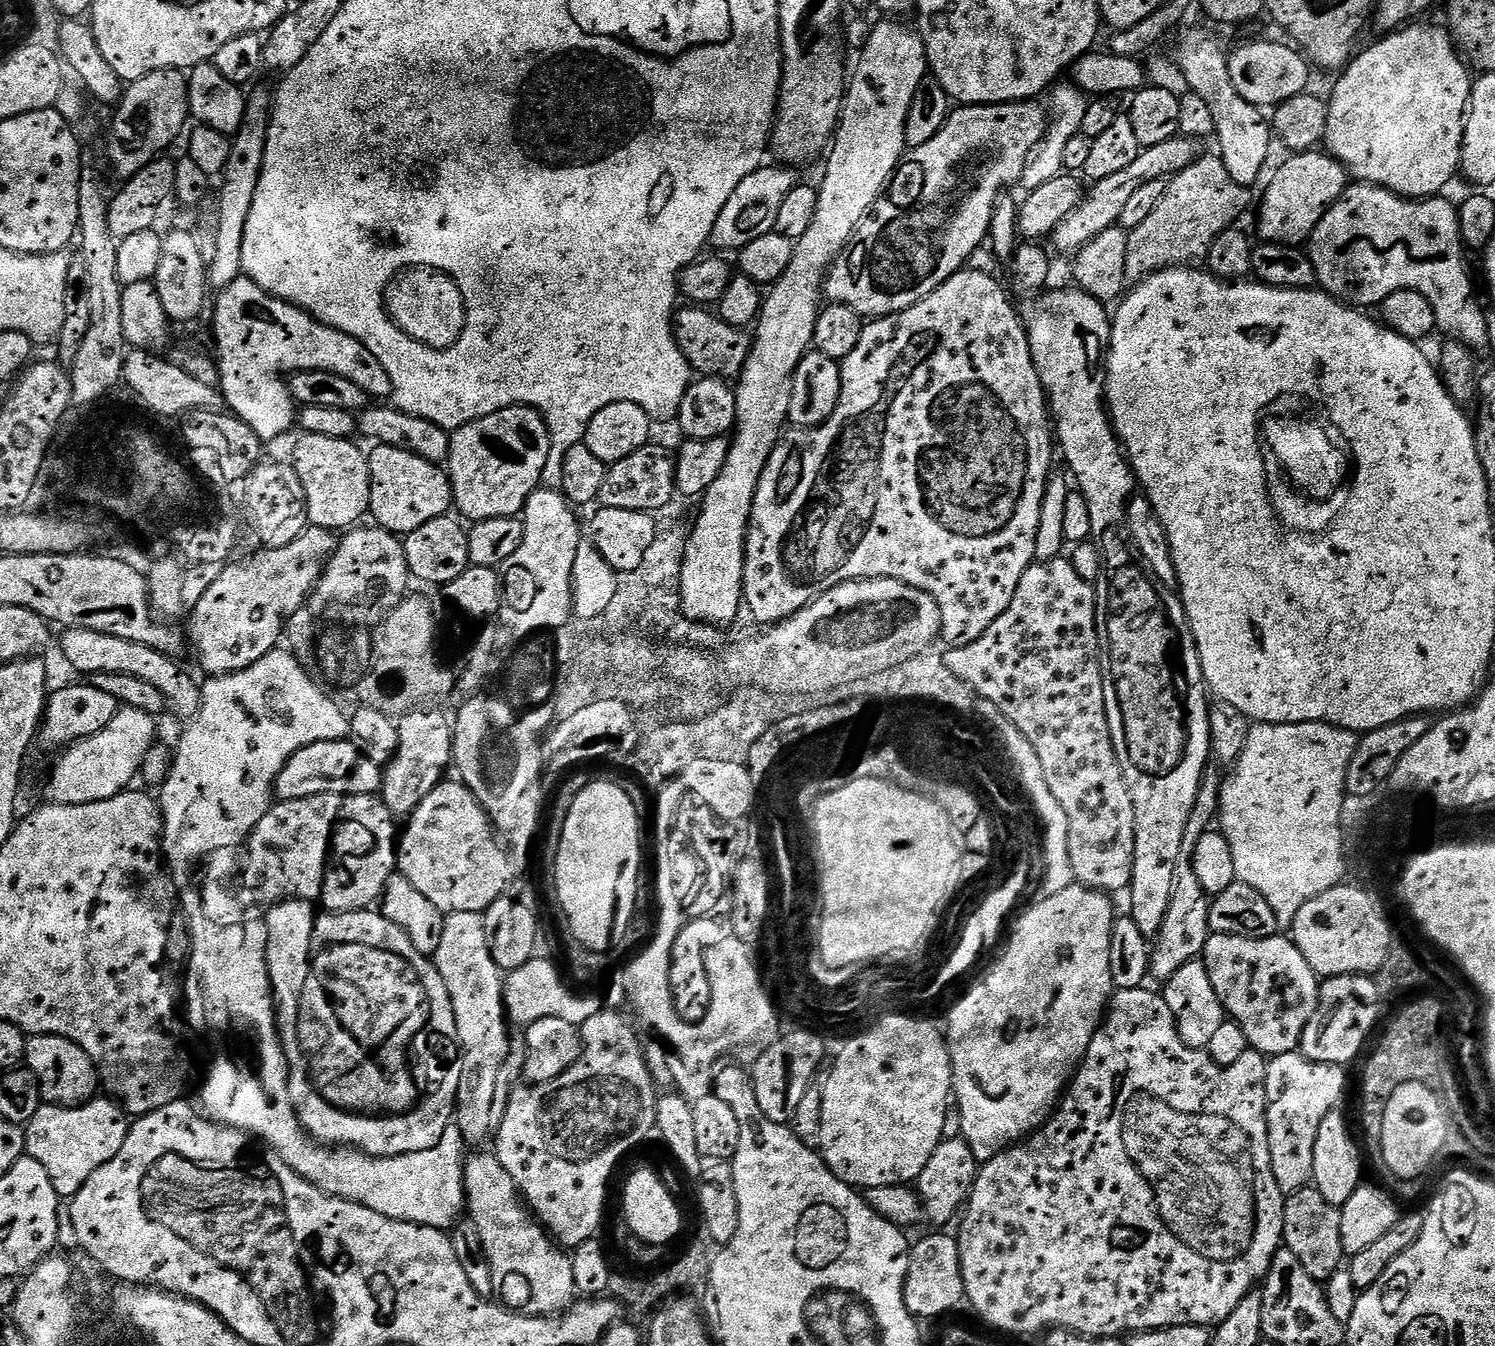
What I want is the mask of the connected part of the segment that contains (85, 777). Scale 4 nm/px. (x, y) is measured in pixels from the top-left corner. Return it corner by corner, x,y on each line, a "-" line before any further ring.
121,707
116,717
98,734
88,736
67,749
52,772
48,792
57,804
89,804
114,798
125,791
140,772
152,743
156,740
156,723
149,712

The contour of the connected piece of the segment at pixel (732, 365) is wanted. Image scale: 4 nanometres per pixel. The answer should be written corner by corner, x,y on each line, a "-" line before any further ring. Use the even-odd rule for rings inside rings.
704,306
681,307
674,316
674,331
686,362
693,373
701,377
715,376
728,382
735,381
752,349
753,337
745,329
732,328
715,311

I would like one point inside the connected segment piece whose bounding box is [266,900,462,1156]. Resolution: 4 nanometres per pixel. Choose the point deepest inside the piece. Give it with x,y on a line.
293,925

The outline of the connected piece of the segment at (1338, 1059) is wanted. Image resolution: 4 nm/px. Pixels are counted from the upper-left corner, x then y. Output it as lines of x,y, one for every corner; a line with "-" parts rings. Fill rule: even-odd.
1371,975
1327,977
1320,985
1320,1001
1314,1018
1310,1018
1302,1034
1300,1055
1314,1062
1348,1066
1375,1030
1380,1020
1380,1003
1382,997

